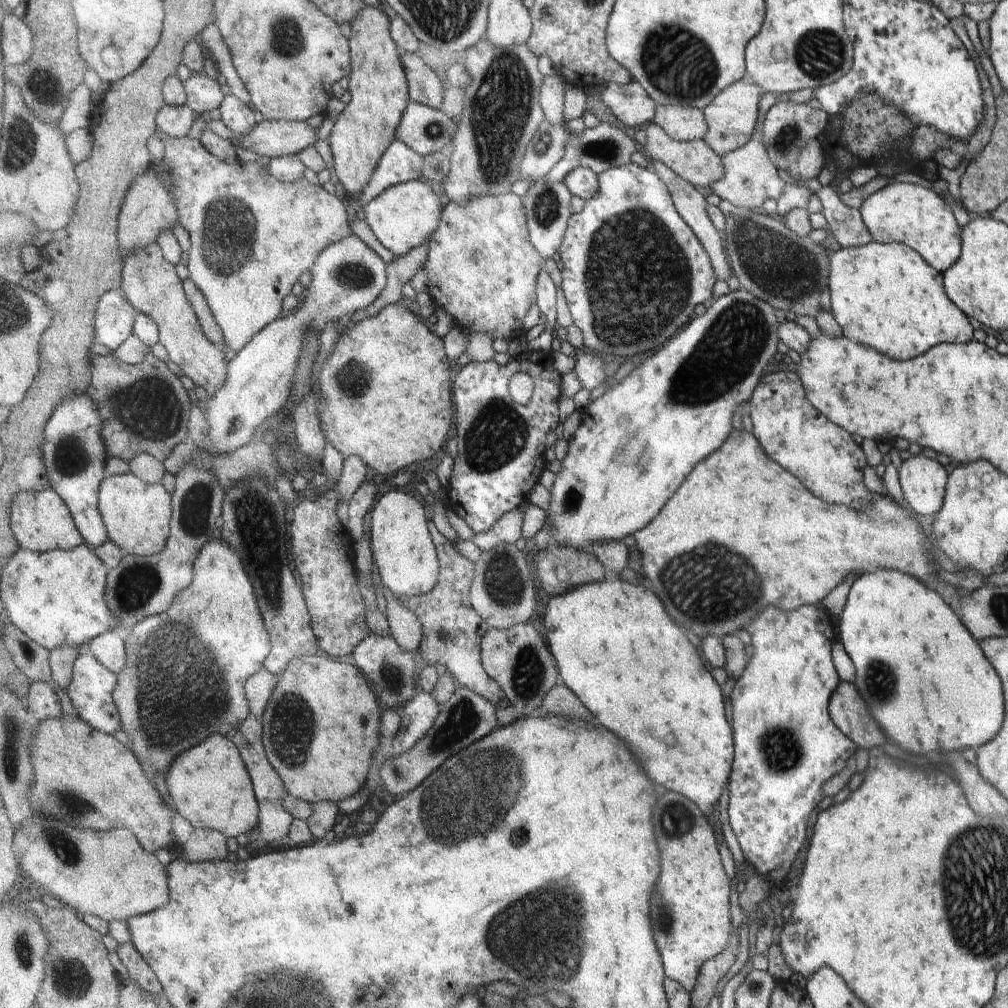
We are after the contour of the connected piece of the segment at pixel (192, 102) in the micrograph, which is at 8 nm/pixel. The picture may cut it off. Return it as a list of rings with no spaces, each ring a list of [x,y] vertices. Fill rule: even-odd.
[[[201,73],[192,74],[183,81],[188,96],[187,106],[196,114],[220,109],[226,97],[217,79]]]

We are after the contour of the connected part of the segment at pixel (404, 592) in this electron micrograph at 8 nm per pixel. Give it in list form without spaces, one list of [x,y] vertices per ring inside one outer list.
[[[391,488],[377,500],[372,515],[372,551],[383,585],[399,598],[430,593],[440,578],[441,560],[423,505],[407,488]]]

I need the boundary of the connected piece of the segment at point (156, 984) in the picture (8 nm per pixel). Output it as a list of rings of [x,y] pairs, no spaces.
[[[123,943],[117,946],[116,953],[122,964],[127,969],[128,975],[143,988],[143,990],[150,994],[163,995],[164,990],[161,986],[161,982],[157,978],[157,974],[151,970],[148,962],[145,959],[136,946],[133,943]]]

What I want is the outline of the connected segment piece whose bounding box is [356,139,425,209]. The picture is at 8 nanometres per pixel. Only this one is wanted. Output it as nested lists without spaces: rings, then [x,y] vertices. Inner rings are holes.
[[[395,139],[381,158],[371,182],[363,188],[356,206],[362,209],[384,190],[409,181],[424,180],[421,170],[425,157],[413,152],[407,144]]]

